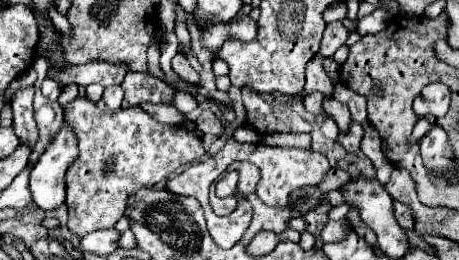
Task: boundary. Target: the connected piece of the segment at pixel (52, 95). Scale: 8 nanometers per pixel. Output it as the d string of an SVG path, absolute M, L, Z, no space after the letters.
M45 79L43 85L41 85L41 91L43 91L43 95L45 95L49 101L57 101L57 97L59 97L59 93L61 93L61 85L57 85L57 81Z

